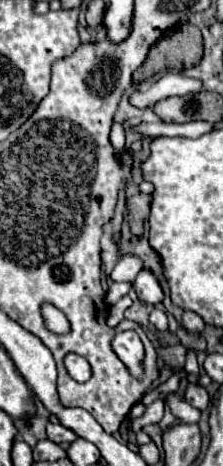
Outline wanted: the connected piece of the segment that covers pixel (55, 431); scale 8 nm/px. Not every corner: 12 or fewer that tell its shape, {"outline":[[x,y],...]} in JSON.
{"outline":[[47,423],[47,437],[59,445],[77,439],[71,429]]}

